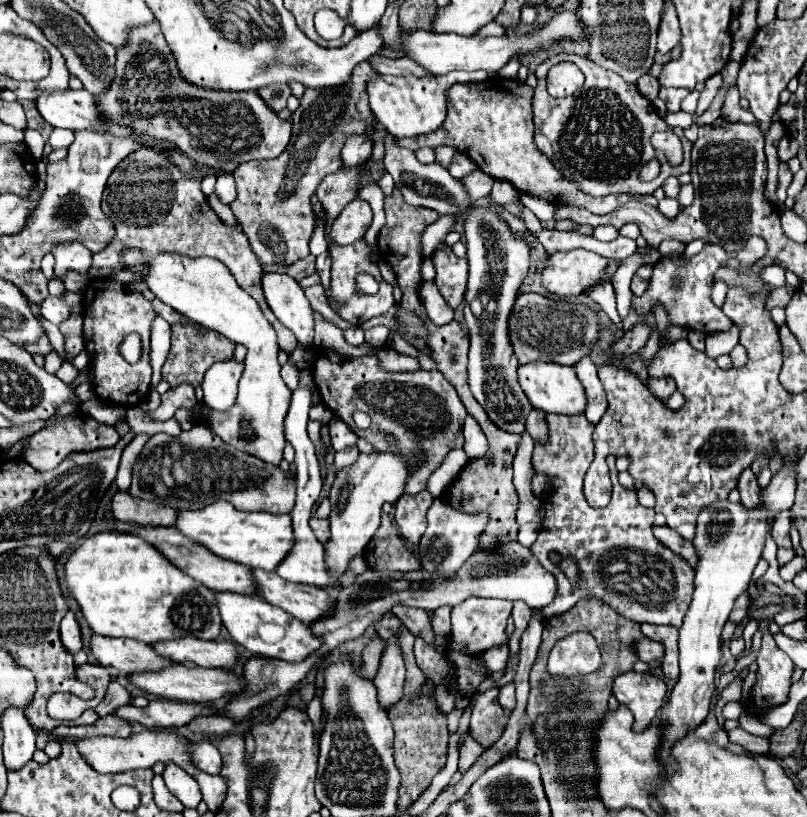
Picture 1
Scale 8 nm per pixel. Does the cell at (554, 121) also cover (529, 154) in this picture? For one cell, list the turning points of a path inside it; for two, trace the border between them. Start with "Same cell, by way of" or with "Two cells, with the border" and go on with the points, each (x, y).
Two cells, with the border (534, 90), (532, 108), (536, 146), (556, 165), (556, 168), (565, 176), (565, 179), (576, 183), (586, 194), (597, 197)

